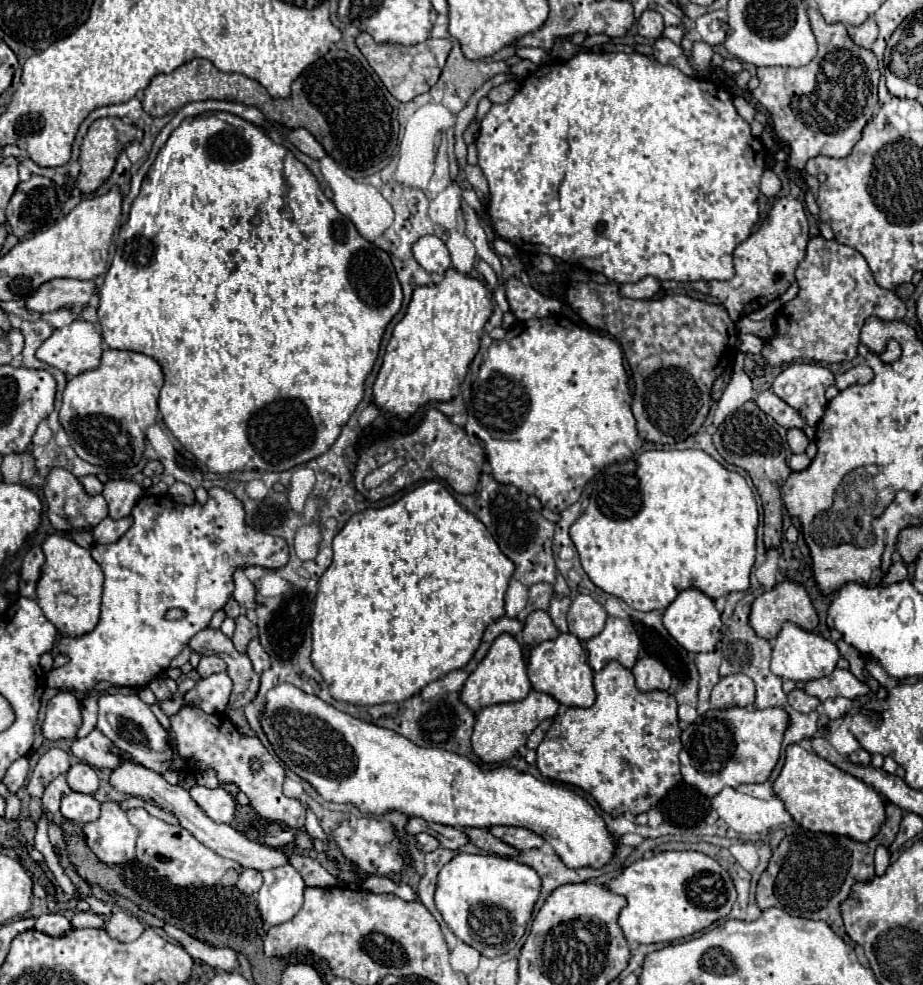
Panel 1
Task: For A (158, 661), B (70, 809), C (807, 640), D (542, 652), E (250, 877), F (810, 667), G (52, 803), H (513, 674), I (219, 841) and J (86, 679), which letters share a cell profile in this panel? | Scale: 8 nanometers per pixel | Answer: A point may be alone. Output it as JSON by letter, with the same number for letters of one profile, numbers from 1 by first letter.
{"A":1,"B":2,"C":3,"D":4,"E":5,"F":3,"G":6,"H":7,"I":8,"J":1}

